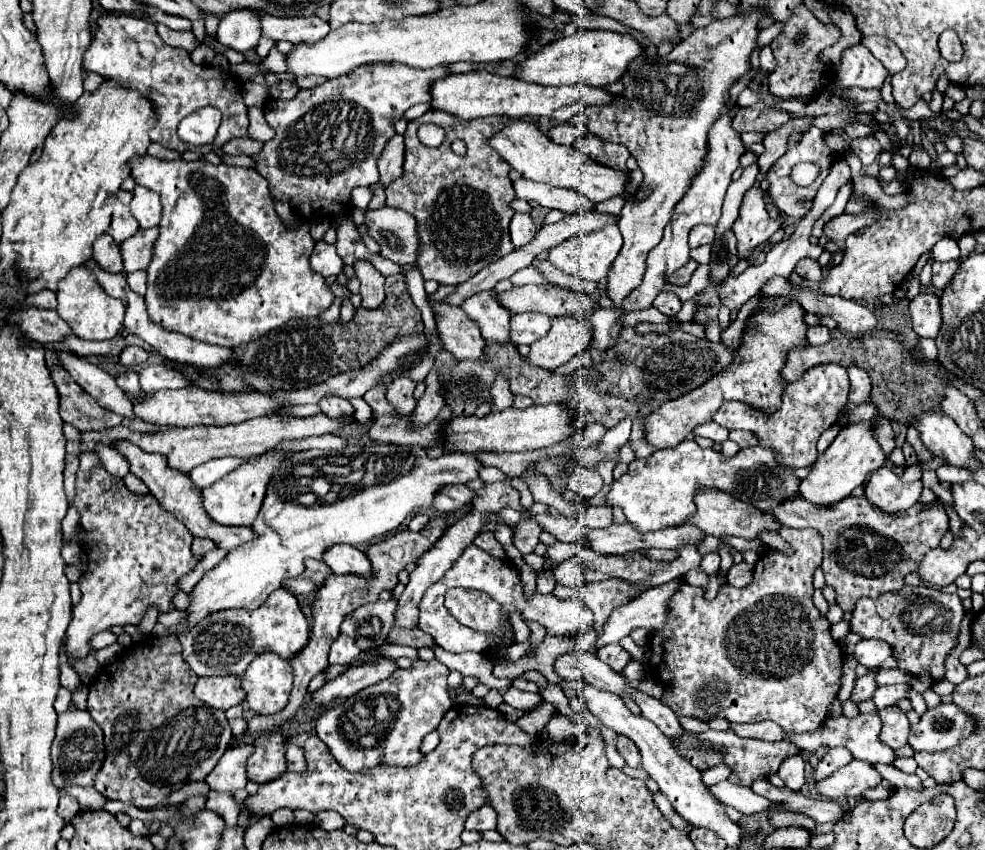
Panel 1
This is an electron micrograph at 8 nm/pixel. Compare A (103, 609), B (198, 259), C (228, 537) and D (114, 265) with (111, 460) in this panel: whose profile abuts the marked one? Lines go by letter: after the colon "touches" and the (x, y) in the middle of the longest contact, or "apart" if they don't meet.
A: touches (104, 467)
B: apart
C: touches (123, 457)
D: apart

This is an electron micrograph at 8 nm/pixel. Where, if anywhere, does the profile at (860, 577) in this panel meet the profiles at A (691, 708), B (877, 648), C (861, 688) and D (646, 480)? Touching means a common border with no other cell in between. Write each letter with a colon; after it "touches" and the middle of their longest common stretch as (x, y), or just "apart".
A: touches (817, 531)
B: apart
C: apart
D: touches (784, 502)

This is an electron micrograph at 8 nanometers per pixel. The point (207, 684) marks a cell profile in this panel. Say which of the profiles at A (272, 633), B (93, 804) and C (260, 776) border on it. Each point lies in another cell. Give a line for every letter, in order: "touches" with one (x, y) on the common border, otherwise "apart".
A: touches (219, 675)
B: apart
C: apart

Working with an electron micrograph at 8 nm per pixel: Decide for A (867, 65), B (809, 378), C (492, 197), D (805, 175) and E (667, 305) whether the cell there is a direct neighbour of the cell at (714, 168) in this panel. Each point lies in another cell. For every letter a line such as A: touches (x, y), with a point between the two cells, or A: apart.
A: apart
B: apart
C: apart
D: apart
E: touches (656, 297)

